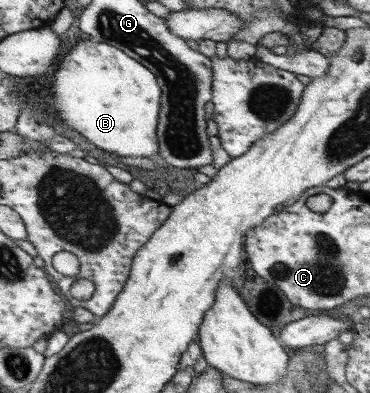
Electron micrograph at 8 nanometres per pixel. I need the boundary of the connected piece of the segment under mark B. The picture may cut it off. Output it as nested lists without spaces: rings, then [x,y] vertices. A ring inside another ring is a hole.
[[[84,39],[78,44],[78,48],[71,50],[62,62],[59,69],[53,75],[54,98],[50,104],[41,104],[45,109],[54,104],[60,118],[68,122],[68,126],[80,130],[80,136],[88,136],[94,144],[108,152],[118,152],[120,156],[154,156],[162,154],[159,138],[159,124],[163,111],[163,85],[159,76],[152,72],[143,61],[136,60],[131,53],[106,42],[94,39]]]

